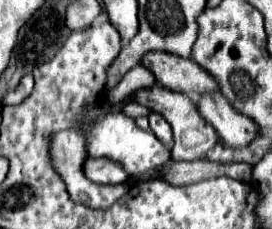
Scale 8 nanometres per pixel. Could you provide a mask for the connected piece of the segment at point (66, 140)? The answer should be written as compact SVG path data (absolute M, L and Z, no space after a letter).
M68 129L68 131L56 133L54 141L52 141L52 157L54 157L56 171L62 175L64 183L68 187L68 193L76 203L84 203L84 205L88 205L92 209L106 209L112 203L116 203L122 195L126 195L126 191L130 189L130 185L126 185L126 183L102 185L102 183L92 183L90 179L86 179L86 175L84 175L84 159L88 159L88 153L86 153L86 133L84 131Z

